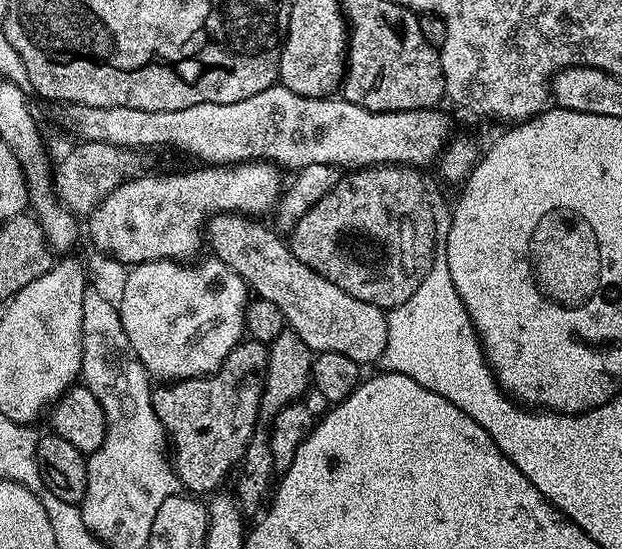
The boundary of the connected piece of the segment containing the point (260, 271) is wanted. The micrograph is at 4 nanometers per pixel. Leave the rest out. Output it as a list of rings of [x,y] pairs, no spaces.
[[[236,212],[210,217],[206,221],[204,240],[214,251],[211,252],[213,259],[240,274],[257,299],[272,302],[286,320],[287,329],[299,335],[314,354],[344,354],[344,358],[352,358],[352,362],[360,366],[379,361],[388,342],[387,313],[374,304],[352,298],[352,294],[304,266],[304,262],[294,256],[289,243],[283,237],[281,240],[273,227],[265,228],[262,223],[261,219]]]

